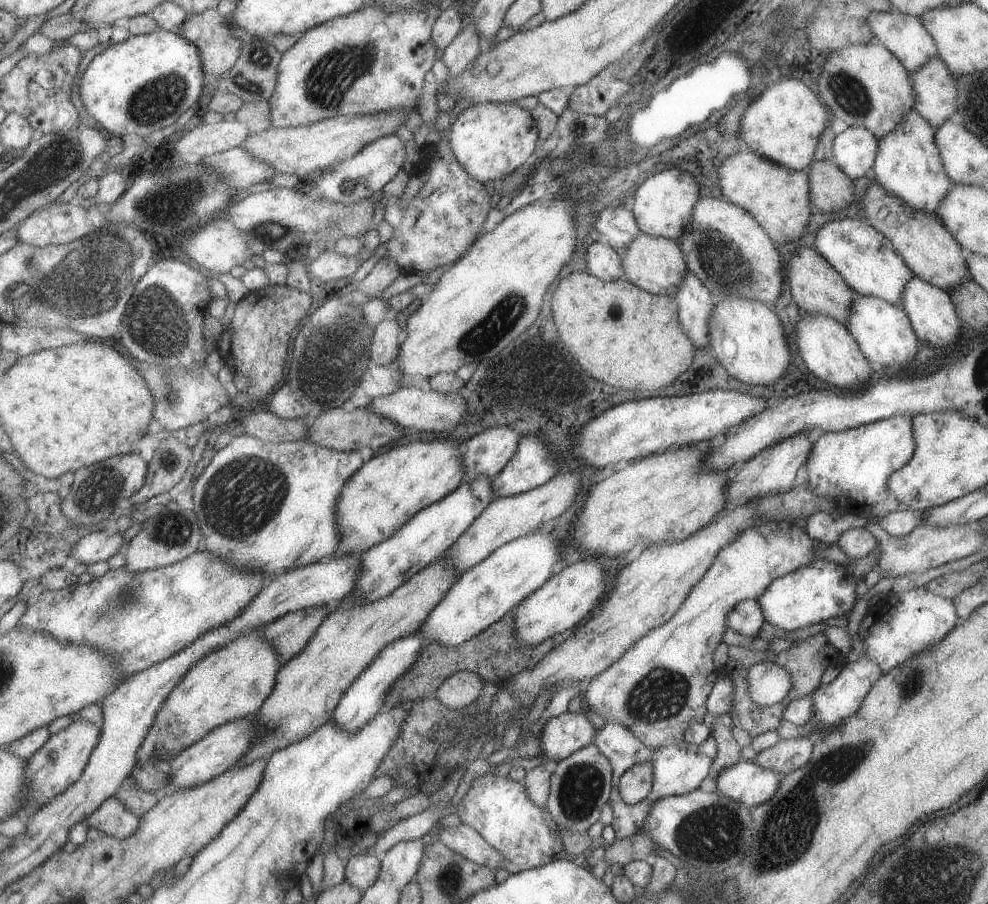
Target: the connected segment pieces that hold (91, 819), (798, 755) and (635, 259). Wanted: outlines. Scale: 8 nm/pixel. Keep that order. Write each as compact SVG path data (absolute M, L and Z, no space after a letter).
M115 795L109 797L84 822L88 828L96 828L109 836L123 840L137 832L140 817L130 811Z
M812 736L778 739L776 744L758 752L751 760L778 775L790 773L805 764L812 753Z
M640 233L619 255L624 268L622 278L651 295L674 297L675 292L679 290L679 284L683 282L685 272L688 271L678 241L669 238L651 237Z

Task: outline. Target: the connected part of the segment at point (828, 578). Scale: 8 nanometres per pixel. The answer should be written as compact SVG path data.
M825 558L817 559L772 580L755 600L765 621L781 630L795 630L833 616L849 614L857 601L854 596L856 582L843 565Z

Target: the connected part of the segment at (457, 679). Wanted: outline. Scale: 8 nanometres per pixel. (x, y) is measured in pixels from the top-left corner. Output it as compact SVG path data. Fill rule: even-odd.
M459 671L447 678L435 696L448 707L462 709L481 696L484 686L484 680L476 672Z

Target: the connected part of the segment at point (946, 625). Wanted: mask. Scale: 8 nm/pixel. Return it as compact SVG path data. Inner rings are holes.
M924 586L894 594L890 590L886 596L868 608L868 613L874 619L872 625L863 632L863 654L883 673L903 664L919 651L935 646L959 624L952 599L931 594Z

